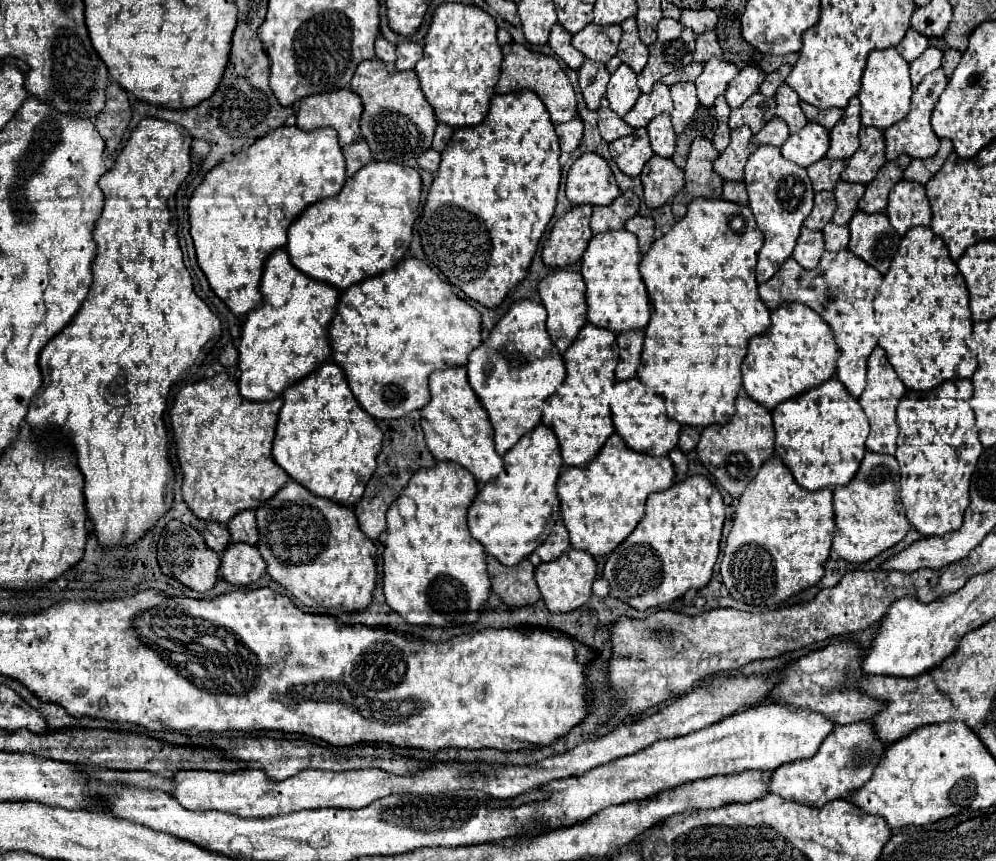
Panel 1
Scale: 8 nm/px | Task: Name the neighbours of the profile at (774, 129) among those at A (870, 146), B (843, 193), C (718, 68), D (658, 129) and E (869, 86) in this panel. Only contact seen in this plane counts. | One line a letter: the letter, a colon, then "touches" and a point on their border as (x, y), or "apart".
A: apart
B: apart
C: apart
D: apart
E: apart

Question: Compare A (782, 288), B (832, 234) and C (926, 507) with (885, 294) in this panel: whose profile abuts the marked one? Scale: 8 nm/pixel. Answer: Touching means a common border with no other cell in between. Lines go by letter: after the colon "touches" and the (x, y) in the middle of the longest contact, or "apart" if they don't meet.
A: touches (874, 314)
B: apart
C: touches (938, 384)

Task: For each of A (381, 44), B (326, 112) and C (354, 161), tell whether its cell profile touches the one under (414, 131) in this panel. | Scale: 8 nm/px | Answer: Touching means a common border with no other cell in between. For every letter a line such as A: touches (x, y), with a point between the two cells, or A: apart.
A: touches (383, 60)
B: touches (362, 108)
C: touches (367, 145)

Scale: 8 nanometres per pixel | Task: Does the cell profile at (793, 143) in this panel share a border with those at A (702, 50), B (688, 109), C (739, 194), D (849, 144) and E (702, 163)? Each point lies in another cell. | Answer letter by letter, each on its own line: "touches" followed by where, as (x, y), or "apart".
A: apart
B: apart
C: apart
D: touches (828, 143)
E: apart

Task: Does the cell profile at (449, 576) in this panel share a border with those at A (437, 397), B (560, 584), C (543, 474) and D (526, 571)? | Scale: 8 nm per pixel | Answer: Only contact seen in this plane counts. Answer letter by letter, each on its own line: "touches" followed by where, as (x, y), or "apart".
A: touches (463, 467)
B: apart
C: touches (467, 523)
D: touches (487, 573)

